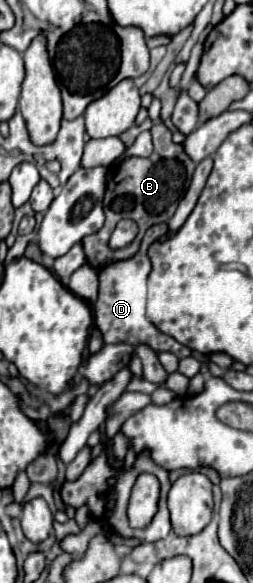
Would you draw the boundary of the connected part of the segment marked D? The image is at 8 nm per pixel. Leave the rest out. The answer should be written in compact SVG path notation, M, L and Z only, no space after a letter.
M157 224L151 226L141 242L139 252L123 262L111 264L103 270L99 270L99 298L93 306L93 320L95 326L101 330L103 340L107 344L117 344L117 342L127 342L131 346L137 346L141 342L149 344L155 352L173 352L175 356L181 356L183 344L179 344L175 338L159 332L159 328L155 328L155 324L151 324L147 320L145 314L145 304L147 304L147 276L151 272L151 262L147 256L147 248L163 238L167 234L167 224Z

